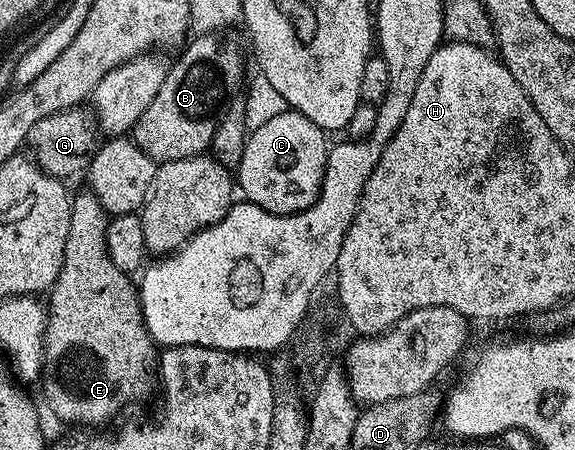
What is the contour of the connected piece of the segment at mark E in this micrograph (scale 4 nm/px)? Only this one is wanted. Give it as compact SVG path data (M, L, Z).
M82 190L78 196L76 193L72 201L63 266L47 296L45 362L41 365L39 387L45 391L50 410L59 419L66 420L69 426L105 426L124 404L141 400L148 394L149 383L155 380L159 348L145 325L141 293L134 277L111 262L107 250L110 213L106 212L97 195L88 190Z

